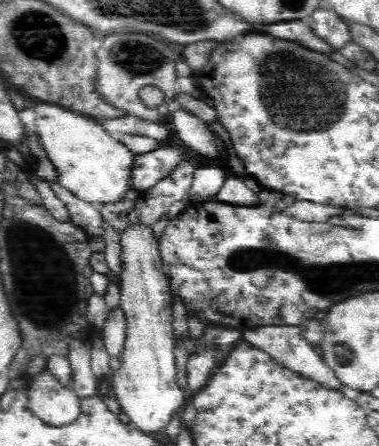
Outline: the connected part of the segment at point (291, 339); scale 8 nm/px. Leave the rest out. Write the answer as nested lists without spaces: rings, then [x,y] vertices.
[[[264,326],[252,331],[245,331],[241,334],[241,340],[265,351],[281,366],[287,367],[305,378],[314,379],[326,387],[340,390],[343,383],[338,379],[336,372],[324,361],[317,346],[308,343],[301,334],[302,330],[299,326]]]

